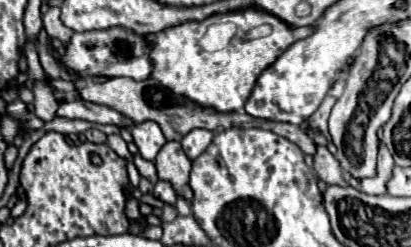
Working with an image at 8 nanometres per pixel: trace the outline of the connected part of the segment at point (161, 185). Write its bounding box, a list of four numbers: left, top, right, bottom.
[153,180,177,204]

